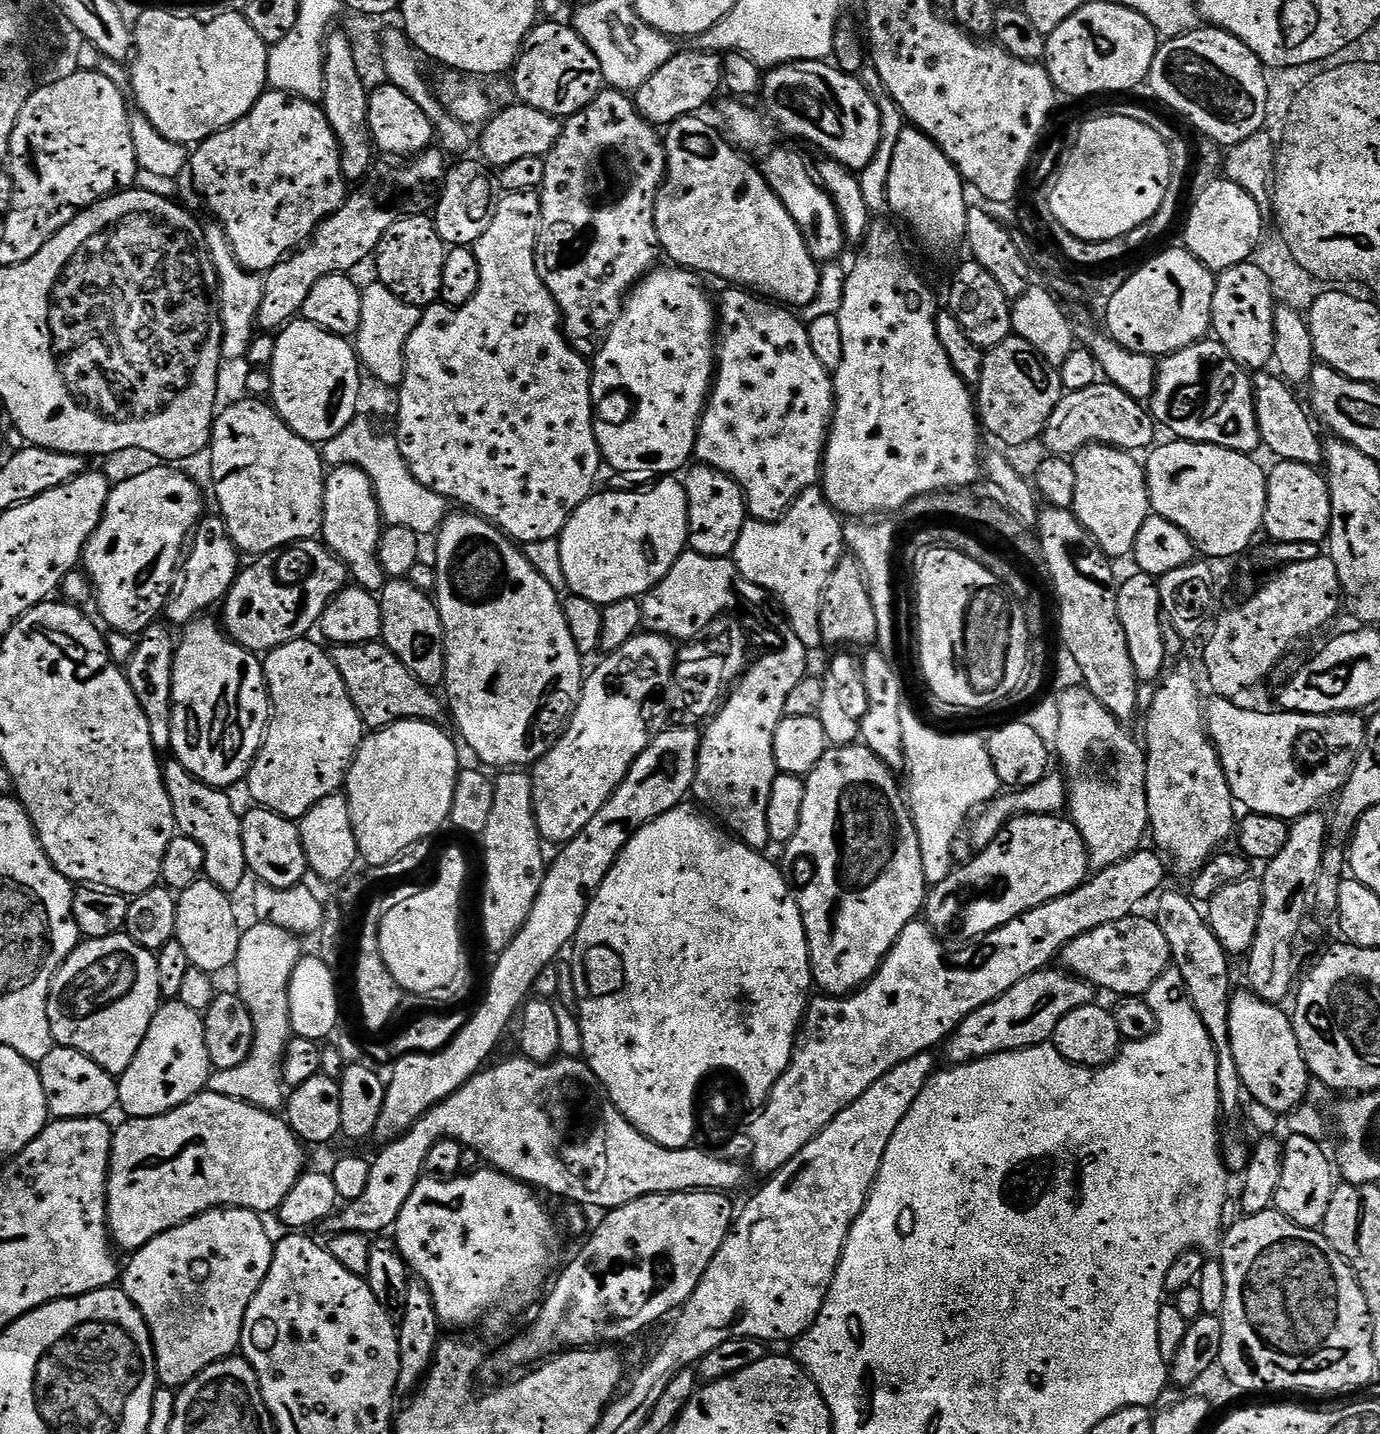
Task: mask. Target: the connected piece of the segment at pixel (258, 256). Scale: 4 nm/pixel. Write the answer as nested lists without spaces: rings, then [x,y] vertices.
[[[266,90],[258,98],[258,102],[247,112],[237,124],[231,124],[221,132],[215,132],[210,138],[206,138],[201,144],[195,145],[190,156],[190,173],[192,172],[192,184],[196,187],[198,195],[204,199],[204,204],[224,223],[224,230],[228,242],[232,245],[240,265],[250,272],[267,274],[277,263],[285,257],[291,256],[301,246],[307,244],[312,233],[328,216],[332,216],[344,204],[346,199],[346,181],[344,172],[340,169],[340,143],[330,122],[326,118],[323,107],[317,101],[307,100],[301,96],[293,96],[290,92],[277,92]]]

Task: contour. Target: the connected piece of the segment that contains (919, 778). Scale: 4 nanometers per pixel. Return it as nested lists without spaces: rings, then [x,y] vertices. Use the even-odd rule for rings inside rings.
[[[905,702],[902,706],[902,738],[904,739],[904,767],[906,780],[906,799],[912,813],[912,821],[918,834],[918,842],[922,850],[922,870],[928,885],[946,882],[953,870],[952,851],[956,848],[956,839],[960,831],[965,831],[970,817],[981,806],[989,804],[1001,795],[1002,785],[994,770],[994,762],[990,762],[988,745],[985,737],[980,736],[947,736],[944,732],[935,732],[928,724],[923,724],[916,717],[912,704]]]

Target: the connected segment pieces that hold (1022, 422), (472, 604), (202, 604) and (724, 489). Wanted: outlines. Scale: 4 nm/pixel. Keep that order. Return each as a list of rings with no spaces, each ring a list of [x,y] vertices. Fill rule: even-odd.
[[[1015,334],[1007,336],[998,346],[987,349],[984,354],[982,378],[978,385],[978,420],[983,431],[988,432],[1004,446],[1019,446],[1024,442],[1039,440],[1043,437],[1044,428],[1050,422],[1050,414],[1054,414],[1054,406],[1058,406],[1065,393],[1060,374],[1051,368],[1042,357],[1022,337]]]
[[[467,510],[457,513],[449,515],[434,536],[434,599],[444,627],[446,674],[442,688],[448,691],[446,708],[456,719],[459,739],[468,743],[481,765],[489,764],[484,766],[495,770],[524,770],[535,765],[564,737],[580,705],[586,668],[580,665],[580,651],[574,646],[574,638],[570,638],[561,597],[534,570],[516,541],[482,516]]]
[[[216,514],[205,515],[191,537],[190,547],[177,571],[168,601],[164,604],[163,615],[166,620],[168,616],[170,623],[187,626],[193,620],[203,617],[207,613],[204,612],[207,608],[212,608],[215,604],[217,607],[232,589],[236,577],[240,574],[242,567],[240,559],[241,553],[230,538],[223,519]]]
[[[697,463],[695,467],[689,467],[688,477],[682,480],[688,499],[688,548],[703,556],[731,557],[738,534],[749,519],[744,492],[729,476],[708,464]]]

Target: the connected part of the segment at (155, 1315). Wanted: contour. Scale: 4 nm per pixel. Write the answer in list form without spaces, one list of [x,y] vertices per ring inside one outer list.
[[[215,1208],[209,1212],[203,1212],[200,1216],[195,1216],[182,1226],[166,1230],[166,1234],[158,1234],[158,1238],[146,1242],[146,1246],[137,1248],[131,1253],[129,1260],[132,1261],[129,1262],[128,1268],[126,1264],[122,1272],[122,1291],[132,1299],[134,1306],[138,1306],[138,1310],[144,1316],[144,1321],[148,1323],[148,1329],[152,1335],[152,1348],[156,1352],[156,1378],[163,1387],[179,1390],[189,1384],[199,1372],[206,1370],[211,1364],[217,1364],[219,1360],[229,1359],[239,1349],[246,1310],[254,1294],[258,1294],[262,1282],[268,1276],[274,1255],[273,1237],[268,1237],[268,1228],[260,1220],[263,1220],[261,1213],[251,1212],[245,1208]]]

